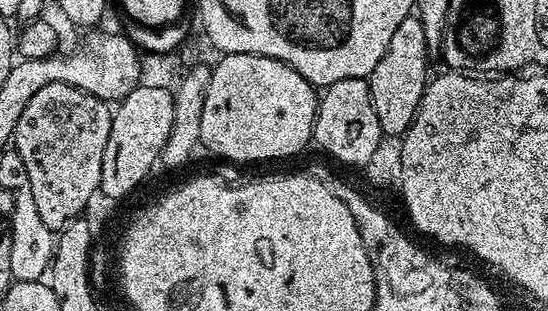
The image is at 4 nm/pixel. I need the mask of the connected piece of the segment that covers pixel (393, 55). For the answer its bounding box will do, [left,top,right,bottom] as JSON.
[367,16,430,136]

